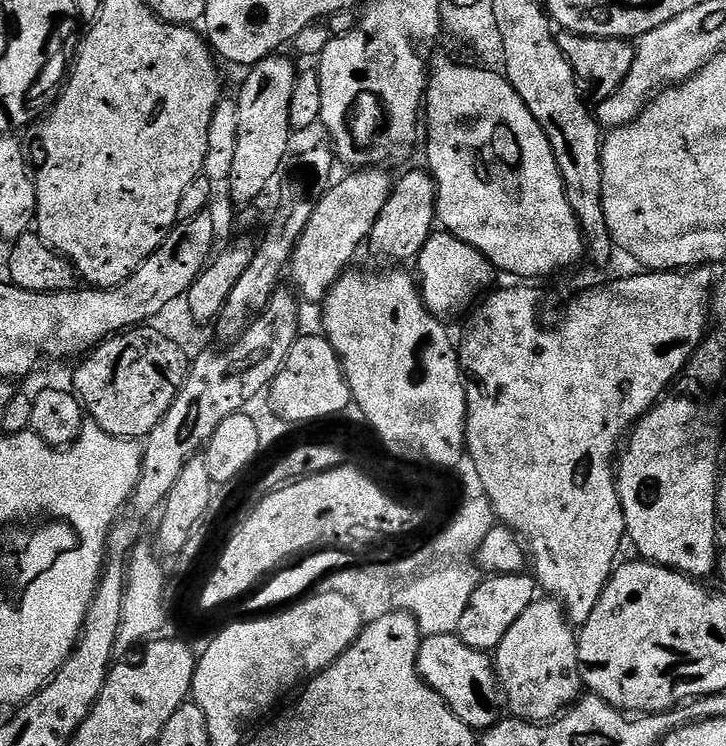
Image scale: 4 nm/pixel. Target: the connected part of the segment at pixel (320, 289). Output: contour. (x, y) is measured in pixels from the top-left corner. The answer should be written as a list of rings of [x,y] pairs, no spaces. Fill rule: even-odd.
[[[372,166],[353,172],[356,172],[353,176],[342,177],[325,196],[323,193],[317,199],[304,233],[296,243],[290,276],[292,272],[295,291],[305,301],[323,301],[337,280],[349,271],[351,264],[348,263],[355,258],[359,248],[365,247],[368,235],[374,230],[374,222],[378,222],[378,214],[382,214],[382,206],[386,206],[392,193],[393,177],[388,177],[383,167]]]

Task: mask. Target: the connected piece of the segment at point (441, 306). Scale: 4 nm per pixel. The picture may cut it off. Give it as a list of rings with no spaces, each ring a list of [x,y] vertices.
[[[443,230],[433,231],[426,246],[416,257],[414,268],[418,273],[420,297],[432,315],[441,318],[460,315],[463,317],[493,287],[492,263],[481,252],[474,250],[474,246],[454,238]]]

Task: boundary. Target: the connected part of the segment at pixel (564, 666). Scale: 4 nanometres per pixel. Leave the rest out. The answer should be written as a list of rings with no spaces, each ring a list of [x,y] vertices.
[[[537,598],[533,604],[526,606],[522,618],[506,630],[506,638],[494,649],[494,667],[502,696],[508,699],[508,708],[513,717],[518,720],[547,722],[555,720],[565,708],[576,703],[582,692],[580,679],[580,659],[578,658],[577,633],[569,624],[564,609],[557,600]]]

